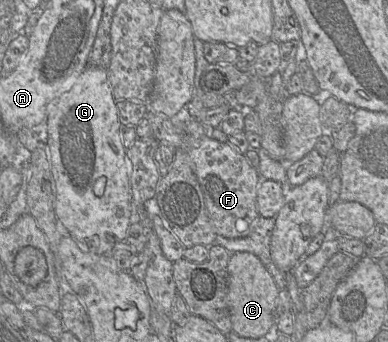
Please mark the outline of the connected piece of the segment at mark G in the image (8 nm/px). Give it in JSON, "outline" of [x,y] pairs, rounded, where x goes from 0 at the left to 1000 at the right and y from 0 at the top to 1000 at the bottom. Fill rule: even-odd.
{"outline":[[[227,187],[227,193],[211,208],[211,216],[196,234],[178,269],[168,272],[155,287],[139,284],[139,289],[121,310],[119,424],[124,430],[129,488],[139,538],[139,605],[144,637],[168,661],[168,667],[178,675],[180,690],[191,696],[204,716],[216,716],[232,740],[250,746],[284,749],[284,740],[291,731],[291,716],[296,716],[299,708],[314,708],[325,699],[335,658],[343,579],[338,561],[335,488],[327,465],[327,442],[312,409],[312,368],[314,365],[307,354],[302,327],[302,298],[289,275],[276,205],[235,187]]]}

